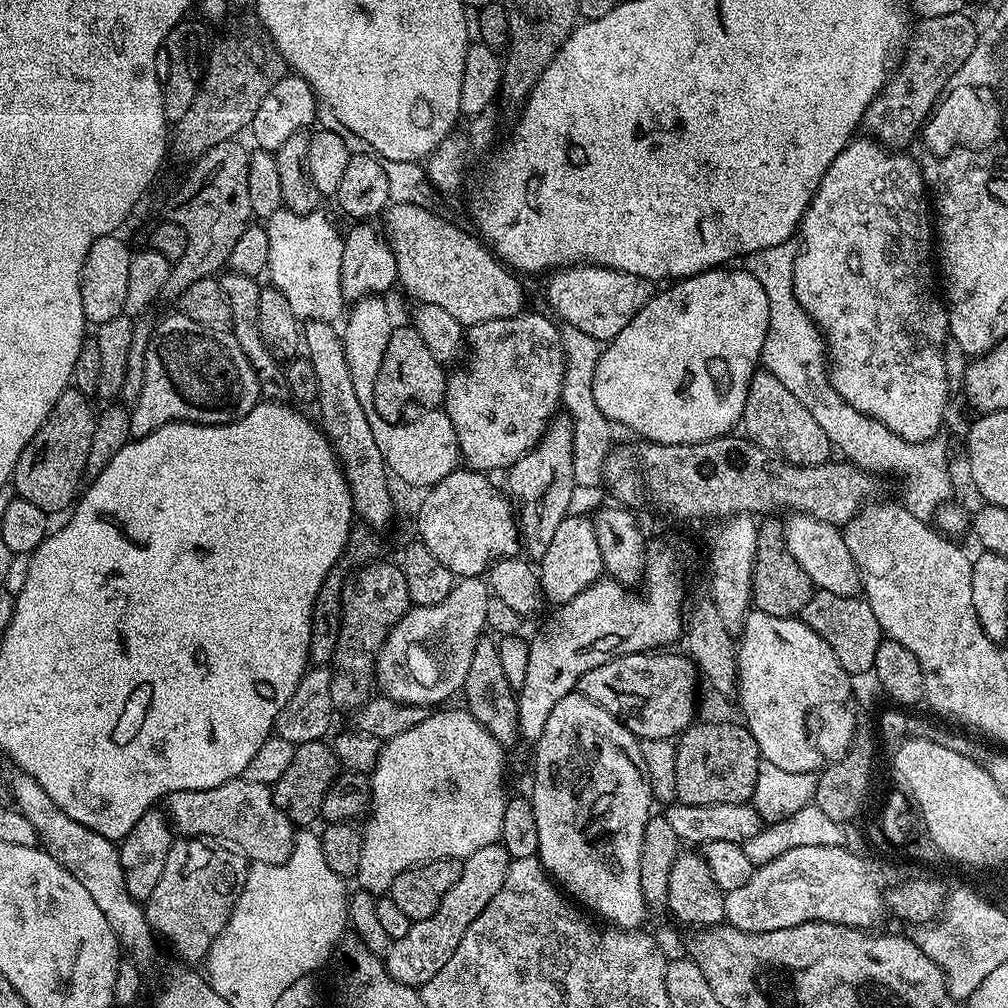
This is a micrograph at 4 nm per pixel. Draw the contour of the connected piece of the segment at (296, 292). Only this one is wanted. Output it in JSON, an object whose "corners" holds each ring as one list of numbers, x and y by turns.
{"corners":[[281,207,266,220,270,238,266,276,272,279,269,280,271,287,276,288,286,302,290,302,290,310,297,320,317,320,330,324,341,319,346,301,340,293,342,258,338,251,336,228,322,213,317,210,303,216]]}

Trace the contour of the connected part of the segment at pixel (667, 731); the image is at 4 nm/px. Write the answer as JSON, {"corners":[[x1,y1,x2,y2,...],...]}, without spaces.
{"corners":[[635,652,614,658,582,674,578,690,590,702,621,720,640,740,679,737,693,723,696,712,698,669,687,655]]}

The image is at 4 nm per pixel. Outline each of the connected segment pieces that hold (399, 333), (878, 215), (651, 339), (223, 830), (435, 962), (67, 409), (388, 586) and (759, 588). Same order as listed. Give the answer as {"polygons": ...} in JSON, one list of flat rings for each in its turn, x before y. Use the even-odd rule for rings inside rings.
{"polygons":[[[413,326,393,327,374,384,374,406,382,419,388,423,401,423,400,404,422,404,425,409,443,405,447,385,445,365,434,360,418,330]],[[854,138,830,162,830,170,822,178,810,206,804,211,804,219,798,229,798,247,796,261,792,267,792,285,796,301,806,310,806,314,820,329,826,345,826,356,832,359,832,391,844,403,858,410,863,416,874,418,878,423,886,425,891,432,904,440,921,444,927,440,937,439,940,427,944,424,944,411,948,408,948,383,950,377,946,370,944,345,949,343,948,310,941,293,938,291,938,280,932,277,934,272,934,220,930,215,930,196,926,191,924,176,920,173,917,157,904,156,903,151,889,150,885,145,872,138]],[[740,266,711,268,708,272,686,276,683,280,677,280,661,287,664,289,661,292,659,289,653,294,650,302,646,302,646,306,642,306,642,310,638,310,638,314,634,314,634,318,630,318,630,322,626,322,622,330,618,330,615,338,607,341,594,372,594,399,598,404,598,410,602,410,602,414,613,425,621,424,622,427,637,432,640,435,637,437,653,444,693,444,710,438,727,436,735,429,732,428,735,424,737,427,741,423,748,387,764,355,766,330,770,326,770,302,766,298,766,290,762,290,762,282,758,282,758,278,754,278,754,274,750,274,743,267,736,267]],[[243,778,226,782,222,786,214,786,210,790,186,790,185,792,171,792,166,797,166,816,181,837,211,838,216,842,223,842,247,856,249,861,257,864,281,864,290,858,294,839,294,825,272,797,272,789,266,784,255,784]],[[497,842,482,846,482,850,474,850,474,854,463,861,459,878,442,898,438,910,430,914,430,918,412,923,406,938,391,941,392,949,386,955,388,973,399,984,413,986,422,986,427,980,434,978,434,974,438,974,438,970,442,970,446,962,450,962,450,954,454,954,458,942,462,942,462,934,466,934,470,922,474,922,474,918,478,918,478,914,486,910,490,898,494,898,494,894,502,890,509,863,510,857,503,843]],[[70,386,65,392,60,395,58,398,58,402,54,406,54,410,52,413,46,418,46,422,44,425,36,431,34,434,34,438,32,441,26,446,26,450,22,450,22,454,18,458,18,462,14,466,14,470,12,471,12,478,10,483,15,488,15,495,19,497,21,500,25,500,26,502,34,502,34,506,38,506,44,512,49,514,55,514,55,512,60,512,65,508,65,510,71,509,73,507,74,501,77,499,78,493,81,491,82,483,80,484,80,480,83,481,85,479,84,471,86,470,86,458,90,454,90,438,94,438,94,426,96,425,97,413,92,412,92,404,87,395,85,393,79,392,76,387]],[[368,562,352,580,352,585,342,592,342,618,338,630,338,646,332,655,332,677,330,678,330,698,333,709,351,713,368,703,374,695,374,677,376,675,376,655,382,650,386,638,399,620,408,612,412,599,410,590,406,590,406,574,402,574,399,563,380,564]],[[776,518,761,519,758,524,756,557,752,571,752,604,755,611,778,618,799,617,813,591,814,585,806,570,802,570,802,566,794,562,794,558,784,546,781,521,776,521]]]}

